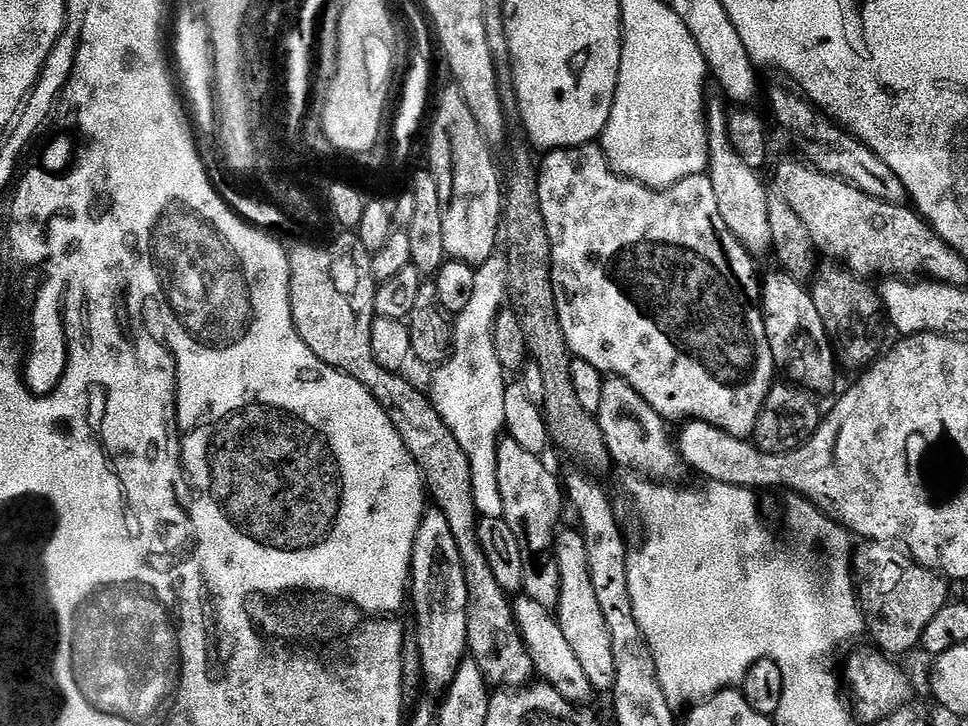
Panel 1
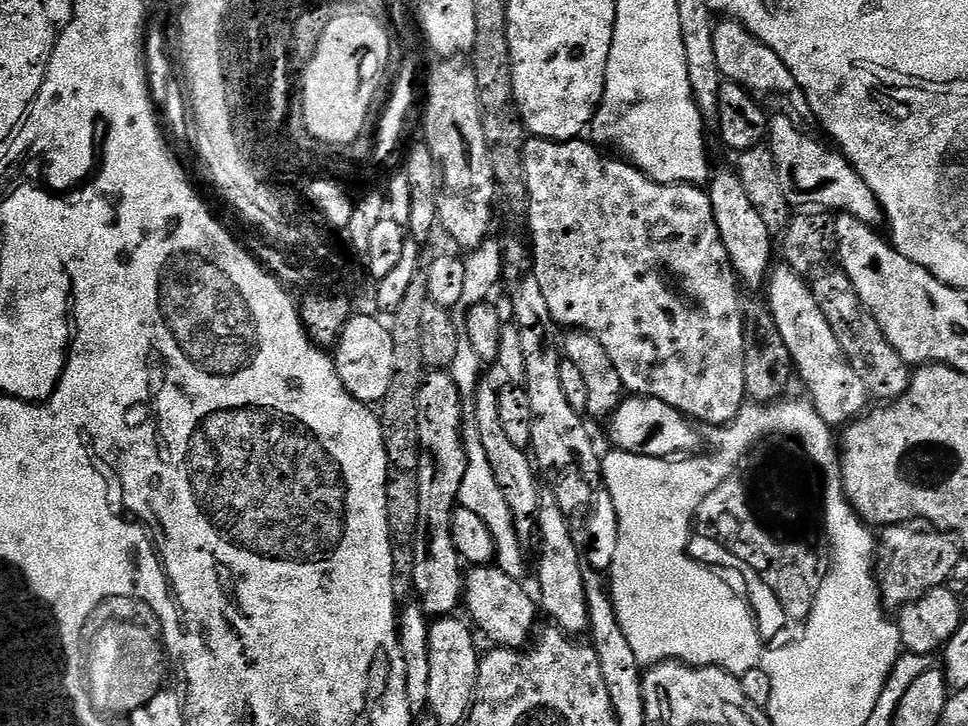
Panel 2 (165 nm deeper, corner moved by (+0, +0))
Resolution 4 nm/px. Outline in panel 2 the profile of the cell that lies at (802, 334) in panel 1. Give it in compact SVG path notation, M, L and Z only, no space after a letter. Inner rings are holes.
M730 170L715 176L716 173L711 177L706 191L714 210L714 222L718 222L718 234L722 234L722 242L726 246L728 257L732 260L732 267L736 269L736 275L745 289L763 289L774 267L772 261L774 236L762 222L758 211L754 210L754 205L750 202L737 173Z

